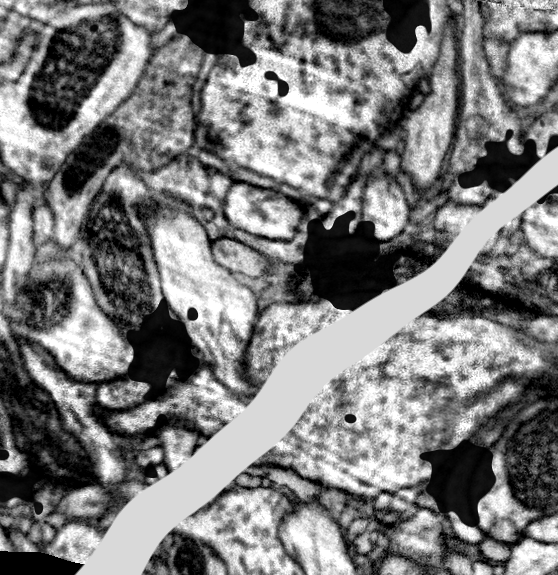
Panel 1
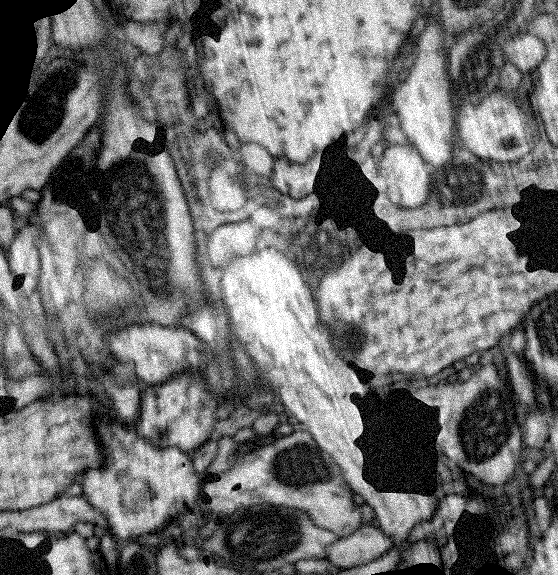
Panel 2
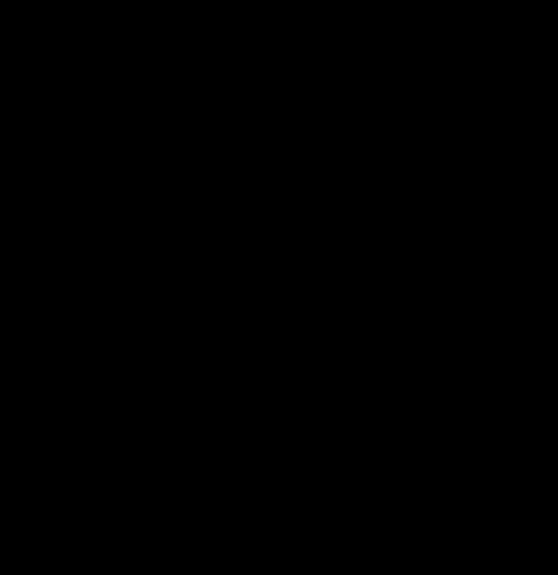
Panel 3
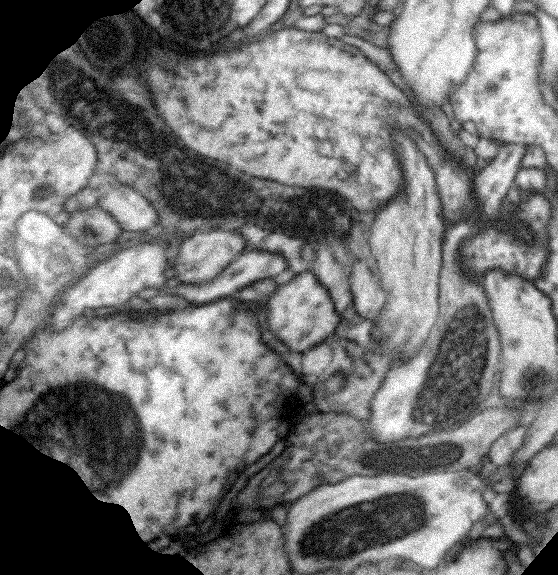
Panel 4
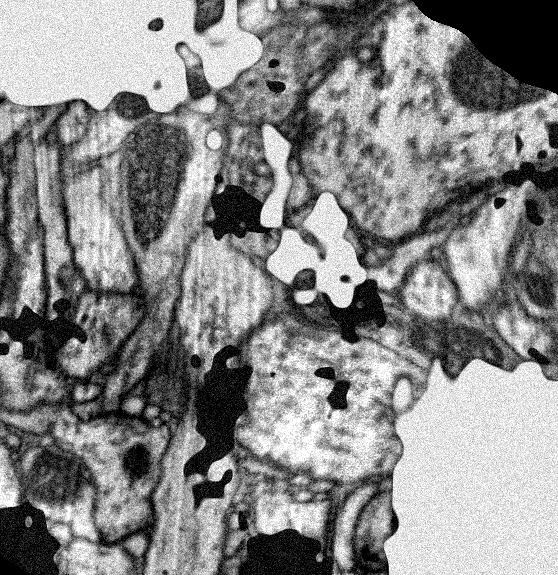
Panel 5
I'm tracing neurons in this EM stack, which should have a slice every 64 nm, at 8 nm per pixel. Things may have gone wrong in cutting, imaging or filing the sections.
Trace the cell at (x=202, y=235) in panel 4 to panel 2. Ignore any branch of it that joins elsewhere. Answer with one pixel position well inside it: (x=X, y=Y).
(x=405, y=169)

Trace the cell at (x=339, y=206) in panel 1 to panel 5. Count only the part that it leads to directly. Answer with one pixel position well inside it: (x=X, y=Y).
(x=386, y=279)

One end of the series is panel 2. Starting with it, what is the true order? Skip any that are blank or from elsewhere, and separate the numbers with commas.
2, 5, 4, 1

